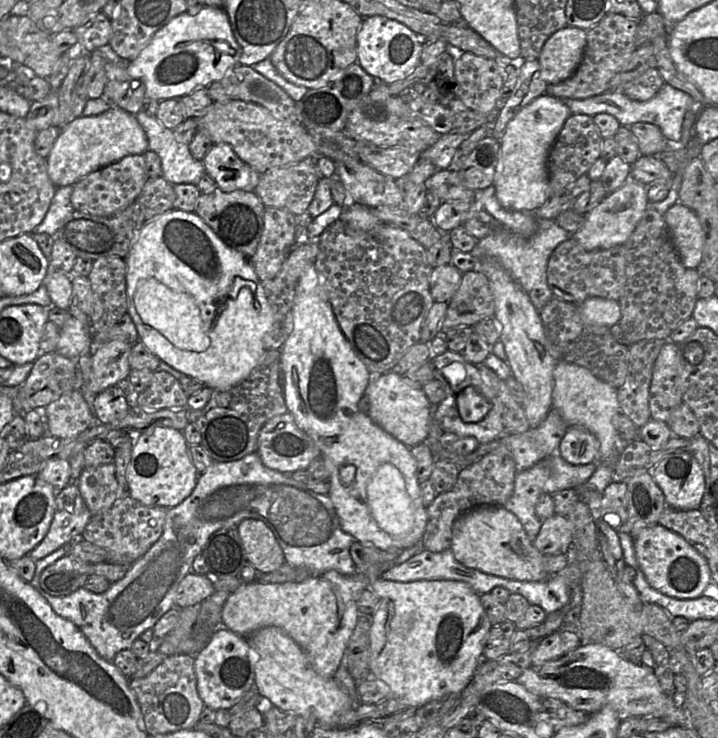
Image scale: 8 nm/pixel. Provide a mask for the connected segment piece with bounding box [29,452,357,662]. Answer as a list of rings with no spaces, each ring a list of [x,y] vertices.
[[[253,452],[239,460],[213,461],[203,473],[200,473],[191,494],[179,505],[168,509],[160,538],[129,567],[122,579],[111,583],[105,592],[93,593],[81,587],[65,596],[52,596],[42,589],[39,584],[42,571],[64,557],[69,545],[64,545],[35,561],[34,576],[29,583],[47,600],[56,614],[70,620],[83,632],[104,660],[112,662],[118,652],[131,649],[133,642],[139,638],[141,633],[152,629],[161,616],[174,607],[179,583],[188,573],[192,572],[195,557],[203,551],[212,534],[223,528],[237,526],[242,520],[248,518],[261,520],[272,531],[283,551],[285,563],[288,565],[305,568],[312,575],[320,575],[330,570],[346,576],[357,572],[349,553],[349,548],[356,539],[341,529],[333,503],[328,495],[315,493],[305,484],[290,478],[288,474],[266,467],[260,456]]]

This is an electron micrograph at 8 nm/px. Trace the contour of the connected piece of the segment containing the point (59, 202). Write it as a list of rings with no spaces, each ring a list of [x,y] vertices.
[[[73,185],[56,187],[50,206],[41,220],[32,230],[33,233],[53,235],[62,225],[64,219],[74,211],[70,201]]]

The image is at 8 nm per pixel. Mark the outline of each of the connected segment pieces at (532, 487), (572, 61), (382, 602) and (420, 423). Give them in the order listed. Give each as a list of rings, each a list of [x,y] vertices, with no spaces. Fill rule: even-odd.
[[[554,452],[550,456],[538,461],[532,467],[516,473],[513,493],[503,507],[518,518],[529,540],[533,542],[543,523],[543,520],[538,517],[535,510],[539,497],[544,493],[553,495],[560,490],[574,489],[584,484],[595,468],[596,463],[572,465],[566,462],[558,452]]]
[[[564,26],[545,41],[537,58],[541,78],[547,84],[558,84],[570,78],[582,61],[586,30]]]
[[[377,579],[370,587],[377,597],[377,607],[371,615],[370,628],[370,671],[373,679],[385,682],[391,689],[392,698],[403,704],[418,709],[426,703],[442,698],[448,694],[460,694],[469,683],[480,661],[483,659],[483,648],[491,629],[491,622],[484,610],[480,595],[463,581],[456,580],[416,580],[412,582],[396,582]]]
[[[395,372],[372,376],[365,393],[369,400],[368,415],[394,438],[409,448],[422,443],[428,436],[432,404],[428,401],[421,387],[412,387],[409,380]]]

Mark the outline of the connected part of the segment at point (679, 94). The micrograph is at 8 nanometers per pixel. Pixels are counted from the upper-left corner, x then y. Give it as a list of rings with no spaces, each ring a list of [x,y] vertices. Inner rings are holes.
[[[664,84],[659,92],[648,101],[639,102],[628,98],[621,90],[607,91],[584,99],[564,99],[572,114],[595,116],[607,113],[614,116],[621,126],[630,127],[638,122],[651,123],[658,126],[669,143],[679,143],[682,135],[682,124],[687,111],[695,109],[697,103],[686,92],[669,84]]]

